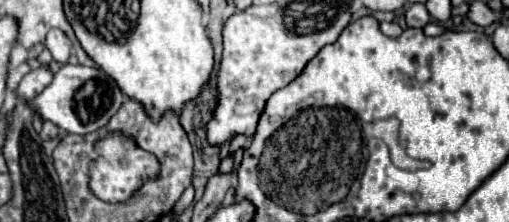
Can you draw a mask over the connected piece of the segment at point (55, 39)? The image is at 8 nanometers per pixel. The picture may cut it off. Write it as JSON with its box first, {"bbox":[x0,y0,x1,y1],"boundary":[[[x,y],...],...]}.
{"bbox":[46,29,72,65],"boundary":[[[50,29],[48,35],[46,35],[46,47],[50,49],[54,61],[58,61],[62,65],[68,63],[68,57],[70,57],[70,51],[72,51],[72,43],[62,31]]]}

